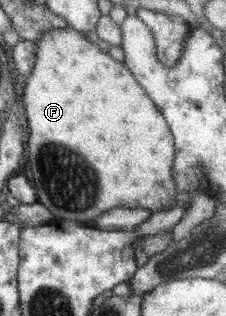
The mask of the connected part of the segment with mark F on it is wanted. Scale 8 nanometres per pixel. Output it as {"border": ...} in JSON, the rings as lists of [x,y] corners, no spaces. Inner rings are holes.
{"border":[[[73,28],[52,29],[44,31],[34,41],[34,64],[31,73],[26,77],[22,95],[23,107],[27,117],[27,157],[29,169],[33,173],[33,183],[36,190],[37,202],[51,212],[53,217],[71,219],[71,221],[85,222],[95,220],[104,211],[114,207],[147,208],[150,213],[174,207],[176,205],[175,184],[171,180],[171,167],[174,161],[174,139],[169,131],[164,117],[157,111],[151,98],[142,90],[133,74],[121,63],[113,60],[107,52],[99,47],[98,43],[89,42],[85,35]]]}

